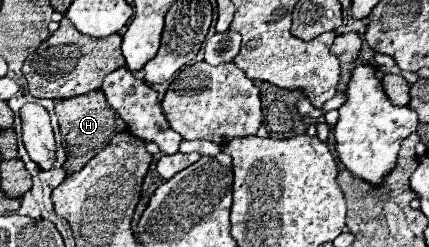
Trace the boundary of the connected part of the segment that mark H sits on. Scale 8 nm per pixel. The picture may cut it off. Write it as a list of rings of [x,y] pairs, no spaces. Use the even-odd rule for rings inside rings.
[[[93,90],[89,94],[57,102],[55,104],[55,114],[59,118],[63,148],[67,152],[67,160],[63,164],[63,170],[67,174],[81,170],[93,156],[97,156],[103,150],[105,144],[109,144],[113,134],[125,130],[125,122],[119,116],[115,120],[115,112],[105,102],[105,96],[103,96],[101,90]]]

